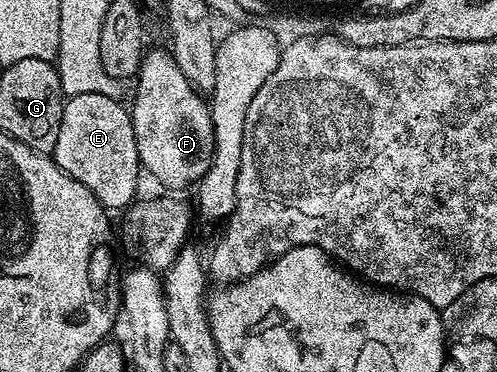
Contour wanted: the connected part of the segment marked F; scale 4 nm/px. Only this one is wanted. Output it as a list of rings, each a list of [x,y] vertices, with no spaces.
[[[147,49],[142,55],[142,63],[136,75],[134,86],[134,106],[129,107],[130,119],[132,120],[132,128],[136,136],[136,148],[138,149],[138,160],[143,171],[146,170],[159,182],[162,186],[171,186],[171,191],[178,192],[181,186],[193,187],[204,176],[204,172],[208,172],[208,164],[212,164],[212,152],[214,151],[214,129],[212,128],[212,116],[210,115],[210,107],[207,99],[203,97],[199,91],[195,90],[193,84],[188,80],[188,76],[184,76],[184,72],[180,72],[180,68],[176,64],[173,53],[169,49],[153,50]]]

